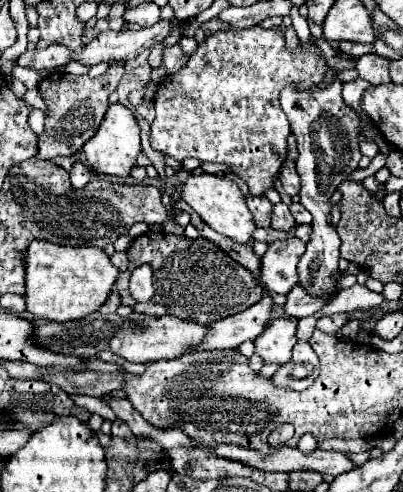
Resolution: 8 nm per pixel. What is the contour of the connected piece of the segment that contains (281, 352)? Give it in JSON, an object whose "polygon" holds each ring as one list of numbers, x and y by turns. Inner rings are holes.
{"polygon":[[293,317,273,319,267,331,263,331,259,339,255,339,255,353,263,357,265,363,279,363,279,365,289,363,291,349,297,343,295,329,297,329,297,321]]}

